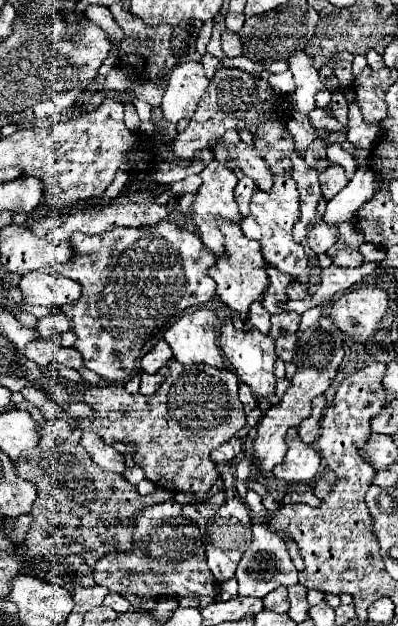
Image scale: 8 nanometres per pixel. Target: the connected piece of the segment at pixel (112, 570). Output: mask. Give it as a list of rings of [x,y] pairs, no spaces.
[[[224,493],[200,501],[198,505],[182,505],[176,501],[156,503],[144,507],[134,517],[134,543],[126,553],[108,553],[94,567],[92,577],[96,585],[104,585],[110,591],[136,593],[140,597],[194,597],[202,607],[216,599],[216,579],[210,573],[204,559],[206,523],[226,503]]]

